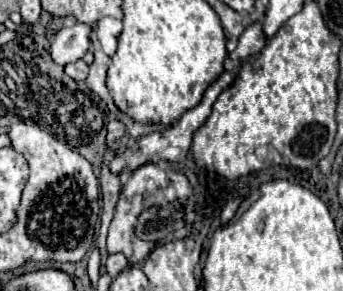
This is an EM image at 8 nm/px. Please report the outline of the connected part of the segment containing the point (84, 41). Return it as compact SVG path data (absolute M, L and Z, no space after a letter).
M80 22L62 28L52 42L52 60L60 66L80 60L90 48L90 34L92 28Z

